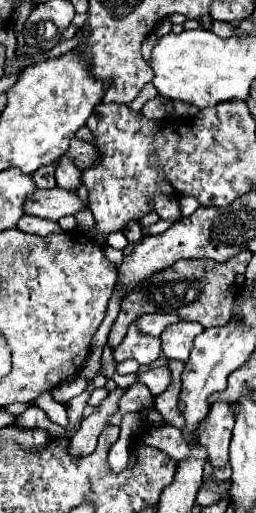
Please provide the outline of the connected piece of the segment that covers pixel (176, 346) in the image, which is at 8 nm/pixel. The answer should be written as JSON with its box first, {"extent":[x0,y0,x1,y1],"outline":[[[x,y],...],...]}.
{"extent":[161,322,205,362],"outline":[[[177,322],[177,324],[171,324],[163,330],[161,334],[161,348],[165,352],[165,356],[169,360],[181,360],[181,362],[187,362],[189,358],[189,352],[191,352],[191,346],[193,346],[193,340],[197,334],[201,334],[205,328],[199,326],[199,322]]]}

